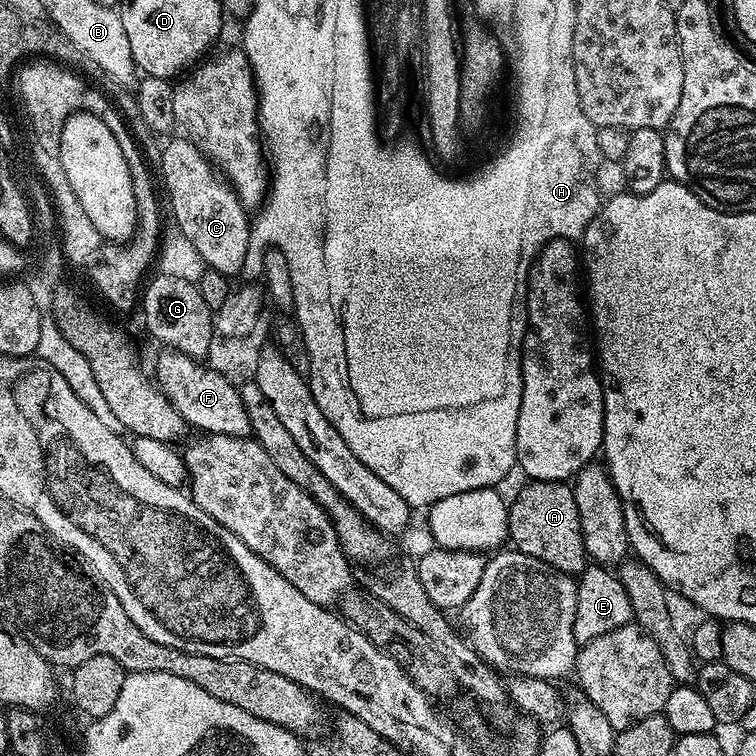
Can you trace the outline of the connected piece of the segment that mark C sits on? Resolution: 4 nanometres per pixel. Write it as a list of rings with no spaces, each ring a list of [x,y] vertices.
[[[187,138],[172,140],[160,152],[160,176],[164,179],[164,188],[168,191],[170,214],[176,219],[178,229],[182,230],[187,241],[194,246],[209,269],[227,278],[234,278],[244,268],[248,260],[250,245],[250,218],[244,203],[236,197],[231,184],[216,170],[215,164],[204,155],[198,145]]]

